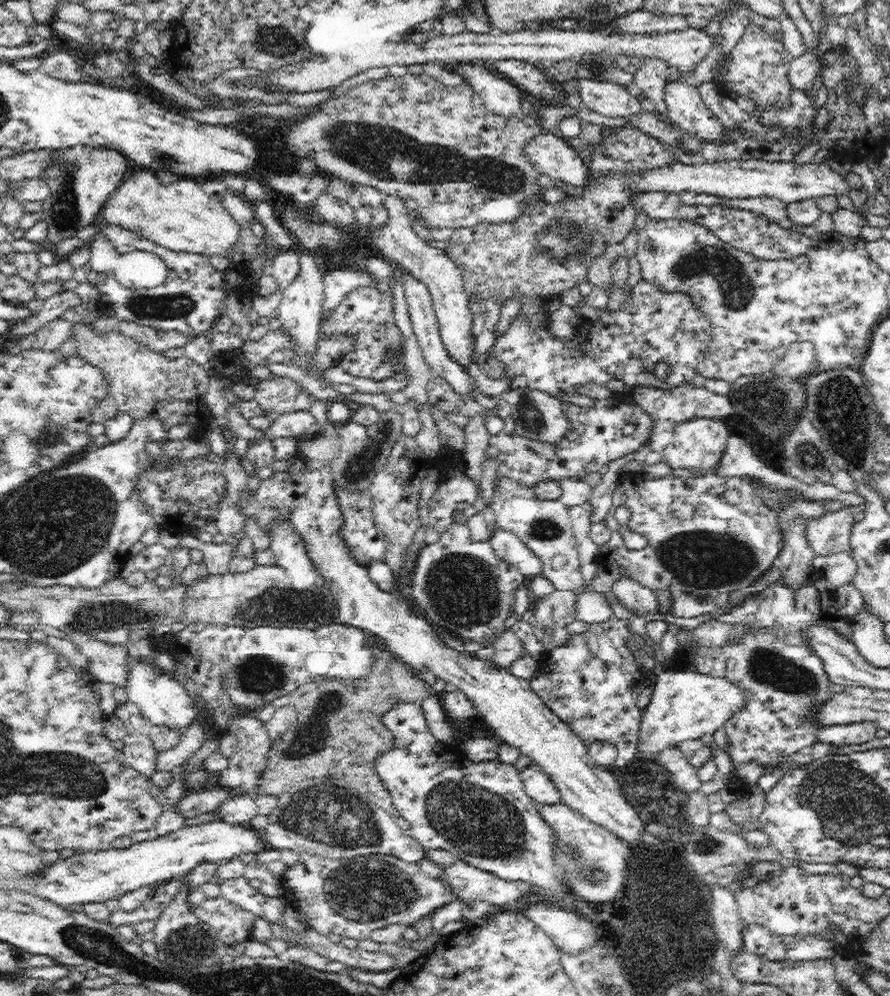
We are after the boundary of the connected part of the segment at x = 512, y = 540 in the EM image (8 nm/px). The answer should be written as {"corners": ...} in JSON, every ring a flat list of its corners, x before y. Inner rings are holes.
{"corners":[[497,529,484,536,492,543,498,559,516,567,528,582,544,577,544,562,516,538,516,535]]}

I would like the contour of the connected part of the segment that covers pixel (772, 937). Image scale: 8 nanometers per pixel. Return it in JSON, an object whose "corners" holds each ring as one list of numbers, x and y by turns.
{"corners":[[758,925,744,928,745,950,774,963,786,961,787,940]]}

